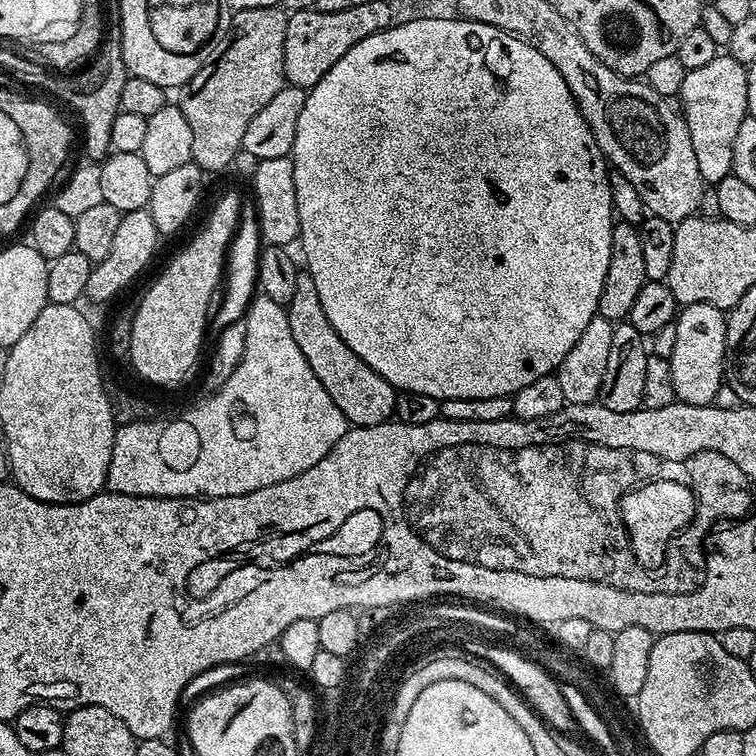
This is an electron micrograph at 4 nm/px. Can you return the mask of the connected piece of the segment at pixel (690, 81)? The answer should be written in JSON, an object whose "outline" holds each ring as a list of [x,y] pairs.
{"outline":[[[717,54],[714,62],[698,66],[698,70],[690,70],[682,82],[678,104],[681,104],[679,107],[694,146],[694,158],[698,158],[698,170],[705,185],[714,186],[722,178],[732,175],[734,138],[738,134],[738,126],[742,126],[748,115],[747,81],[745,65],[738,63],[733,56]]]}

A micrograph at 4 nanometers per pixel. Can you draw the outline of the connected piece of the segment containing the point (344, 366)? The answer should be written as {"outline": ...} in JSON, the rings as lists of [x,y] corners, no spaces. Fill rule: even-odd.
{"outline":[[[306,270],[298,271],[298,286],[294,286],[294,298],[286,305],[290,334],[294,334],[294,342],[302,350],[306,362],[310,362],[310,370],[314,370],[318,382],[330,394],[330,399],[338,410],[348,419],[349,425],[365,428],[389,423],[396,410],[397,389],[382,374],[370,370],[342,338],[338,338],[338,330],[330,326],[330,318],[326,318],[326,310],[322,310],[322,302],[318,299],[318,289],[314,287],[314,278]]]}

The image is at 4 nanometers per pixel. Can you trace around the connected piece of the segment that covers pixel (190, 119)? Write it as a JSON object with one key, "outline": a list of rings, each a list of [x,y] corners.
{"outline":[[[280,6],[233,11],[232,27],[228,29],[228,34],[222,41],[223,51],[202,65],[198,74],[194,74],[184,83],[179,93],[181,96],[180,100],[178,99],[178,107],[182,114],[186,114],[190,135],[194,137],[192,163],[200,167],[201,172],[211,174],[220,172],[223,168],[232,168],[234,154],[244,147],[246,126],[250,126],[254,114],[258,114],[258,110],[262,110],[262,106],[266,106],[266,102],[270,102],[270,98],[274,98],[274,94],[278,94],[278,90],[286,86],[282,50],[286,42],[287,21],[285,9]]]}

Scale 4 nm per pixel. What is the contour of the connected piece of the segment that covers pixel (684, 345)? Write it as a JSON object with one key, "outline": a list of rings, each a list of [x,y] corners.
{"outline":[[[685,304],[679,309],[674,323],[676,337],[674,338],[674,354],[670,359],[677,401],[694,406],[712,404],[718,394],[720,385],[725,383],[724,351],[726,350],[726,326],[728,325],[725,313],[709,304]]]}

